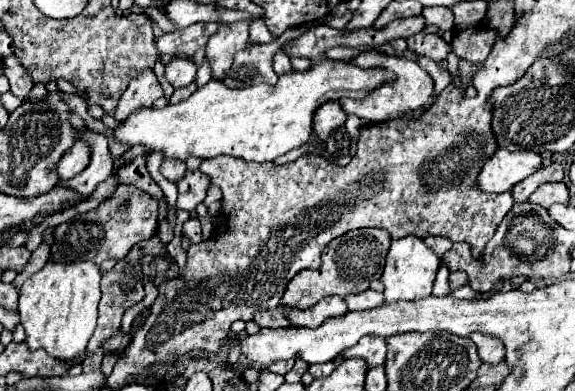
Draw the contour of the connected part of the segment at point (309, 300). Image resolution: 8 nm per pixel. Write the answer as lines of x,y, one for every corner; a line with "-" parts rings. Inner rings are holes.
363,228
363,230
351,230
335,240
323,250
323,262
319,270
303,270
291,284
287,286
283,294
283,306
285,308
295,308
295,310
307,310
315,306
321,298
325,296
349,296
349,294
359,294
369,288
369,284
383,274
385,266
385,256
391,244
391,236
383,228

